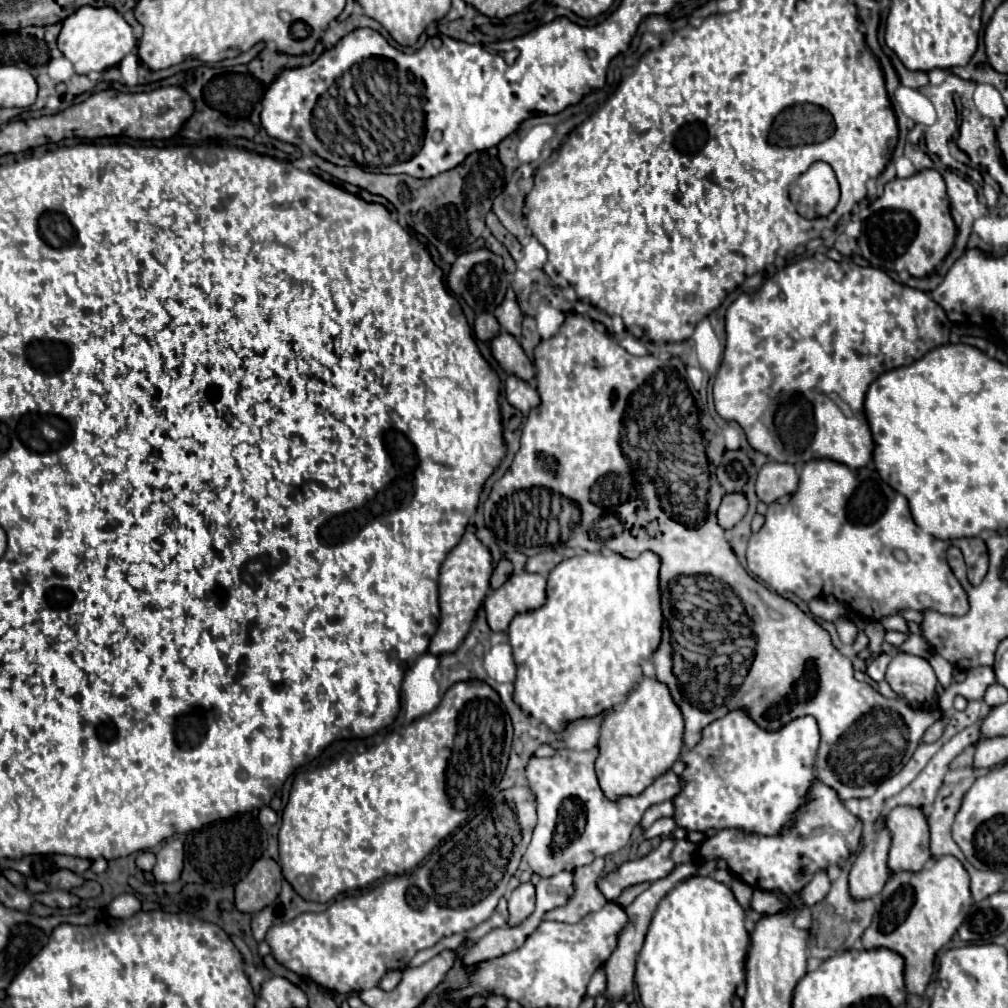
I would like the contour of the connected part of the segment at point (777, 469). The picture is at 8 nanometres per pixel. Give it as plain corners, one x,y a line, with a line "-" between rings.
767,462
757,476
757,498
765,504
773,504
779,498
793,494
797,486
797,472
791,464
779,464
779,462

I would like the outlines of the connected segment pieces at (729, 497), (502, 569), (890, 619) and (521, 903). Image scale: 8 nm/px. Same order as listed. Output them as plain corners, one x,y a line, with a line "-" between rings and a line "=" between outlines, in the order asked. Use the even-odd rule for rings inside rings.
725,494
717,510
717,522
723,530
731,530
747,512
747,500
743,494
=
503,558
503,560
495,566
495,570
493,570
491,586
493,586
493,588
499,588
499,586
501,586
509,576
511,576
511,572
513,572
513,564
511,564
511,560
=
885,616
885,618
881,618
879,620
881,622
881,626
885,628
885,630
899,630
899,632
907,632
909,628
907,628
907,622
905,622
905,618
901,618
901,616
=
519,884
511,898
509,898
509,918
507,918
507,926
519,926
523,920
527,920
531,916
535,908
535,886
533,884

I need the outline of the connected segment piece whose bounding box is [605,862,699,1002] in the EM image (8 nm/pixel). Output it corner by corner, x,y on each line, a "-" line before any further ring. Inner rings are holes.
687,862
687,864
675,866
675,870
673,870
671,874
667,874
667,876
661,878
661,880
655,880
649,890
645,890
636,898
636,909
625,909
627,916
629,916
629,924
627,924
627,928
623,930
623,934
619,936
619,946
617,946
615,954
611,954
611,958
609,958
607,964
605,964
605,972
607,972
605,998
607,998
607,1000
619,1002
619,1000
623,1000
627,994
633,992
633,986
635,986
635,962
637,962
637,956
639,956
639,952
641,952
641,948
643,948
643,940
645,940
647,928
649,928
649,924
651,924
653,914
659,902
681,880
687,878
687,876
691,876
691,874
695,874
697,868
699,868
697,862

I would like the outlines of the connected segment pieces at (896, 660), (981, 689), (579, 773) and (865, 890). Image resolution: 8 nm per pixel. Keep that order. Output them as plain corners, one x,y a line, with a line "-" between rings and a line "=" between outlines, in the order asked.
895,654
887,668
885,680
889,682
891,690
899,698
907,700
913,708
939,709
935,696
937,678
927,660
913,654
=
993,668
969,670
963,682
953,682
949,688
943,689
944,693
939,697
939,702
942,702
940,708
945,710
944,707
949,707
957,694
961,694
965,700
983,700
983,694
991,684
995,684
=
591,748
587,752
577,752
577,750
557,750
555,756
551,758
537,758
533,756
527,764
525,770
525,778
527,778
527,786
533,790
535,800
537,800
537,826
533,830
533,838
531,844
525,852
527,864
531,866
533,874
537,874
539,878
551,878
555,874
559,874
563,870
563,844
565,844
565,870
573,872
577,866
585,866
591,864
595,858
599,856
607,856
613,854
621,848
627,846
633,828
641,822
643,814
647,808
661,804
663,800
671,800
677,792
679,792
679,776
673,774
671,770
661,774
659,778
655,778
655,782
651,786
647,786
641,794
637,796
619,796
617,800
609,800
595,776
595,760
597,760
599,750
=
887,828
877,830
875,840
863,848
853,862
849,872
849,894
853,900
871,900
875,898
889,878
887,852
889,852
891,834

